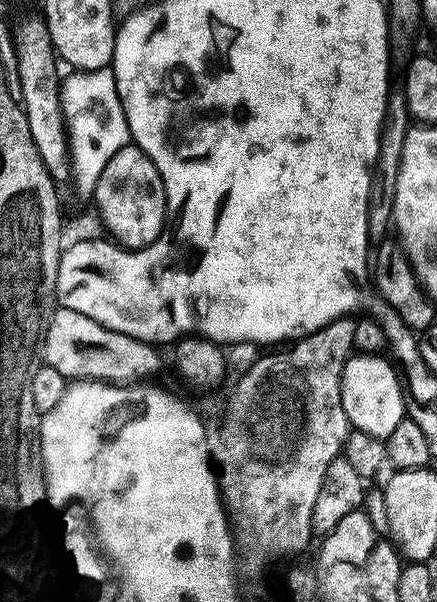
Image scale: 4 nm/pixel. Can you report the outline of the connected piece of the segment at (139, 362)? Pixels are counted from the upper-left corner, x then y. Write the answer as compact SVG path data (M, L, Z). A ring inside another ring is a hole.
M59 306L50 318L48 333L40 347L44 363L56 369L67 381L105 381L111 385L145 380L142 378L152 374L162 363L158 351L155 344L110 331L92 321L92 317L84 317L84 313L76 313L76 309L64 306ZM130 375L134 379L130 379Z

